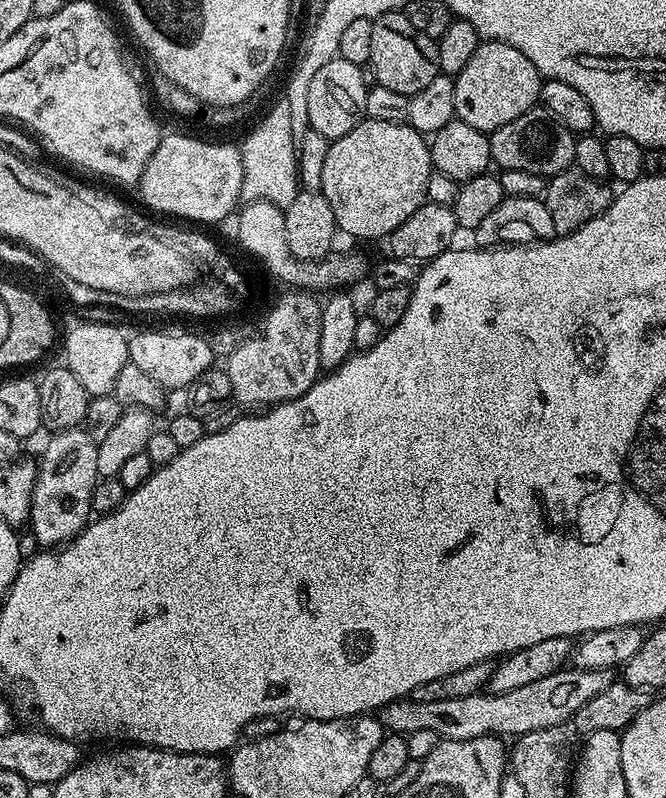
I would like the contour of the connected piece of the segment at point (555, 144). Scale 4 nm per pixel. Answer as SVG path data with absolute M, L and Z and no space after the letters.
M534 107L526 110L514 122L498 126L488 137L492 164L500 170L527 170L545 178L567 172L574 164L574 146L577 137L558 118L554 118L545 108Z

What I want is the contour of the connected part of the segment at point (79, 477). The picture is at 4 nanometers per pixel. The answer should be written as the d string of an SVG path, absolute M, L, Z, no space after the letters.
M83 427L63 428L49 437L38 459L30 529L41 549L55 550L73 540L90 523L92 488L98 479L98 450L97 443L88 437Z

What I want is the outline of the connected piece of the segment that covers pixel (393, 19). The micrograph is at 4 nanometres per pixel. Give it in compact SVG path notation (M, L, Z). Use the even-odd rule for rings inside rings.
M400 10L384 12L372 20L368 64L372 67L375 83L406 97L418 94L418 90L423 90L428 83L434 82L436 76L441 75L436 41L426 38L426 34L418 34Z

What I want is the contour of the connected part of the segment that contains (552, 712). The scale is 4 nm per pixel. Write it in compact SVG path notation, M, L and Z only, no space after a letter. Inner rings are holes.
M565 666L546 678L538 678L538 682L530 682L530 686L518 686L518 690L497 696L485 691L466 698L446 698L442 702L418 702L411 698L395 700L379 709L378 719L381 726L392 734L434 730L441 740L469 740L479 736L515 738L534 730L546 730L546 726L569 723L576 712L594 698L594 694L602 694L602 690L613 683L611 671Z

